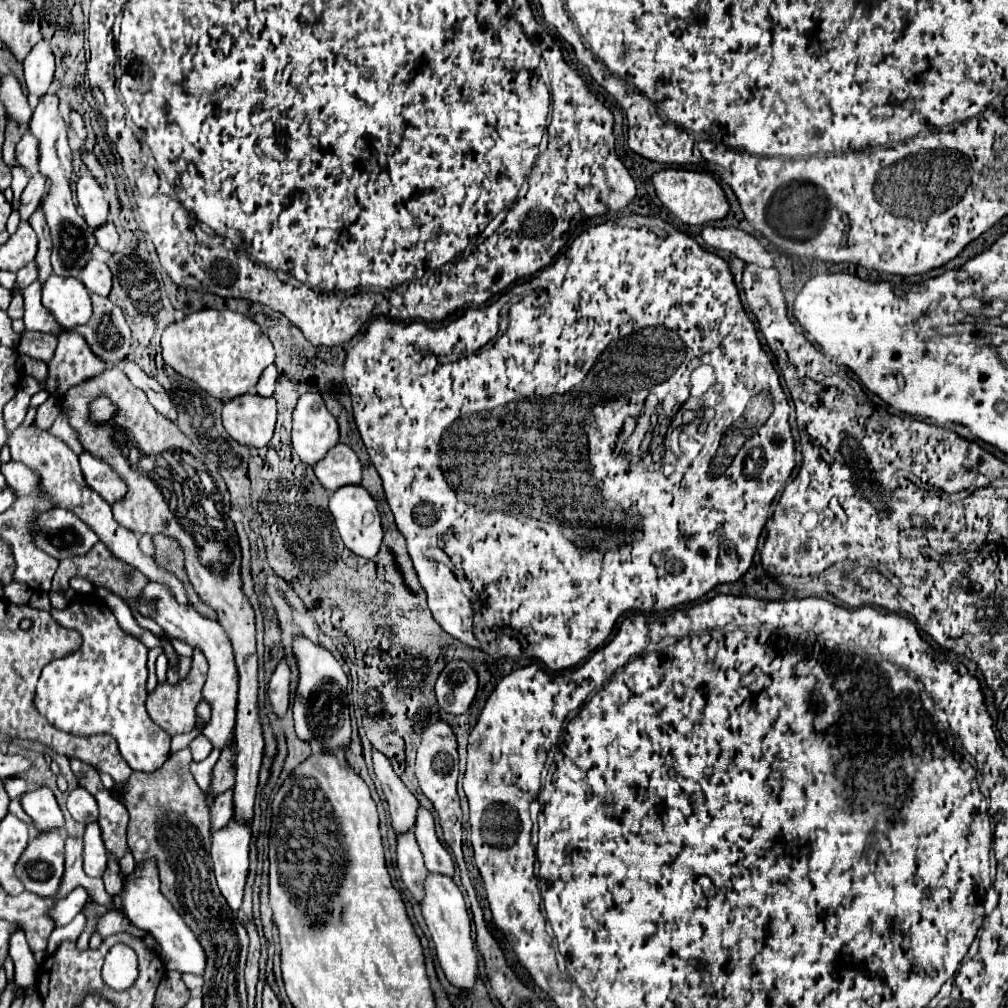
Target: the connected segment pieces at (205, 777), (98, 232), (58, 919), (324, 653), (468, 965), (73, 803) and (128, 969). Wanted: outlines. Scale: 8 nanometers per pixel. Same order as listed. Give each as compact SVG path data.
M212 750L206 760L202 760L201 762L191 761L190 763L190 772L192 772L194 780L198 782L198 786L202 790L206 790L210 786L210 772L212 772L212 766L216 764L218 756L220 756L220 752L218 750Z
M106 222L102 228L96 228L94 230L94 236L96 236L96 242L102 250L108 250L108 252L116 252L116 246L118 246L118 232L114 228L114 224Z
M78 886L76 890L72 890L72 892L68 894L68 898L60 900L60 902L52 908L50 916L54 918L54 922L56 922L58 926L64 926L64 924L68 924L68 922L80 912L82 900L86 900L86 888Z
M294 636L292 652L298 662L298 686L294 694L294 722L296 734L312 746L312 752L344 748L350 742L350 714L348 714L348 676L338 660L322 644L306 636Z
M428 872L426 880L424 880L424 898L422 898L420 906L422 906L424 922L430 930L430 936L436 946L436 956L440 960L440 966L442 966L446 978L456 988L470 990L478 976L478 960L474 954L472 938L470 938L470 918L466 912L464 894L460 892L460 888L454 884L454 880L450 876Z
M78 786L76 790L70 792L68 796L68 812L72 814L74 820L78 822L94 822L98 818L98 806L96 800L90 792L86 792L82 786Z
M115 944L106 954L106 962L102 966L102 980L112 990L124 990L134 984L138 978L138 962L136 953L124 944Z

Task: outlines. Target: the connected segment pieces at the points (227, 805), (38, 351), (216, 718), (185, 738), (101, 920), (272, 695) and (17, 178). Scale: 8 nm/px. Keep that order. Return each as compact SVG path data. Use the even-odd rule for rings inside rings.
M232 790L216 796L214 804L210 806L210 820L214 830L226 826L230 818L232 818Z
M24 332L18 344L18 350L26 352L28 356L36 356L40 360L50 362L54 358L54 348L56 348L58 338L54 334L44 334L44 332Z
M146 584L146 588L142 590L142 604L140 604L140 614L144 616L152 616L160 628L170 636L176 638L192 648L198 648L206 660L208 660L208 678L206 684L202 688L202 700L210 704L212 716L210 722L204 728L206 738L212 742L214 748L218 748L220 752L228 746L232 746L234 742L234 726L236 726L236 696L238 696L238 672L236 672L236 664L234 664L234 654L232 654L232 646L230 640L226 636L226 632L220 628L220 624L216 620L208 620L204 616L200 616L192 606L184 606L178 604L174 600L174 596L168 592L168 588L164 588L162 584ZM156 598L156 608L150 608L148 602Z
M194 728L192 732L188 734L180 734L172 737L171 739L171 746L170 746L170 753L173 754L178 750L187 748L190 742L199 734L198 730Z
M106 912L106 914L100 914L98 916L98 922L96 922L96 932L106 938L110 934L116 934L116 932L130 932L132 936L144 936L146 932L134 928L122 914L118 912Z
M284 660L278 664L278 668L274 670L274 674L270 678L268 698L272 704L272 712L282 718L290 704L290 670Z
M12 166L10 168L10 172L12 172L12 190L14 190L14 202L16 204L12 204L14 208L18 208L18 198L20 198L20 194L22 194L22 190L26 188L26 184L28 184L28 180L30 180L30 174L24 170L24 168L20 168L20 166Z

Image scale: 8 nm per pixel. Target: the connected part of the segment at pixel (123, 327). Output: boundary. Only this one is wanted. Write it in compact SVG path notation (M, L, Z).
M90 294L92 298L92 316L86 324L74 328L86 338L90 348L106 360L108 366L126 358L130 348L130 328L124 320L122 310L112 304L108 298Z

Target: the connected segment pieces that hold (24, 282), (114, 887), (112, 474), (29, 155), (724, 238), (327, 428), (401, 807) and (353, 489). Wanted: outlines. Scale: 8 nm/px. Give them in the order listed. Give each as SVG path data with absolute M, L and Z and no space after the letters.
M30 262L28 266L24 266L24 268L20 268L18 272L16 272L16 286L14 286L14 290L12 292L22 292L28 284L32 284L34 280L36 280L36 264L34 262Z
M110 858L110 860L108 860L108 866L106 866L106 872L104 872L104 876L102 876L104 886L106 886L106 892L108 892L110 896L116 896L116 894L122 890L122 878L124 878L124 874L120 872L118 860Z
M82 452L80 466L82 466L84 478L90 484L90 488L96 490L104 500L108 500L108 502L112 500L110 504L114 504L116 500L120 500L126 494L126 484L108 464L100 462L98 458L92 458L88 452Z
M26 132L16 144L16 160L30 172L38 170L38 140L34 140L30 132Z
M706 226L702 230L702 238L708 246L732 252L748 264L758 264L758 266L764 266L764 268L772 266L772 254L754 236L742 232L740 228Z
M306 392L294 408L292 446L304 464L314 466L338 444L338 422L326 410L322 396Z
M374 750L374 772L386 796L394 830L396 832L410 830L416 820L416 810L418 810L416 796L404 786L404 782L394 772L390 758L382 754L380 750Z
M346 486L346 488L338 488L338 492L332 492L330 494L330 512L334 516L336 528L338 528L346 548L350 548L356 556L362 556L362 558L376 556L380 542L382 542L380 514L376 510L374 498L362 486Z

